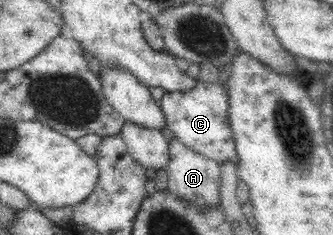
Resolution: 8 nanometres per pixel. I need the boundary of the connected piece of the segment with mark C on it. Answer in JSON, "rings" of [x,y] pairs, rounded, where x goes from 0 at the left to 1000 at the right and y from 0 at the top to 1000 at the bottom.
{"rings":[[[595,349],[589,374],[565,391],[498,391],[480,426],[480,468],[492,481],[498,536],[523,587],[583,647],[658,694],[679,681],[715,689],[697,549],[685,519],[685,417],[688,400],[661,370],[661,357],[622,366],[613,349]]]}

